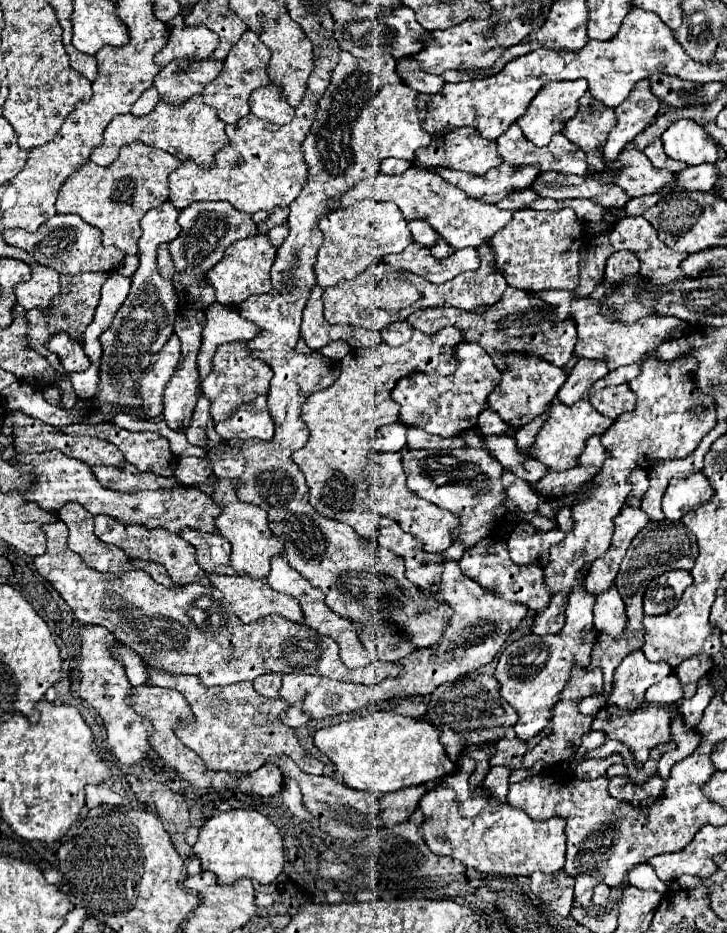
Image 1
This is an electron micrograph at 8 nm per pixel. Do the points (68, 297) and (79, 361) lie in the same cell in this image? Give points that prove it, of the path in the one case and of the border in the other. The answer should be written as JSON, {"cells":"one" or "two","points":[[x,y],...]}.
{"cells":"two","points":[[48,342],[50,341],[51,336],[58,334],[60,331],[65,331],[71,338],[75,338],[75,340],[78,340],[81,343]]}

